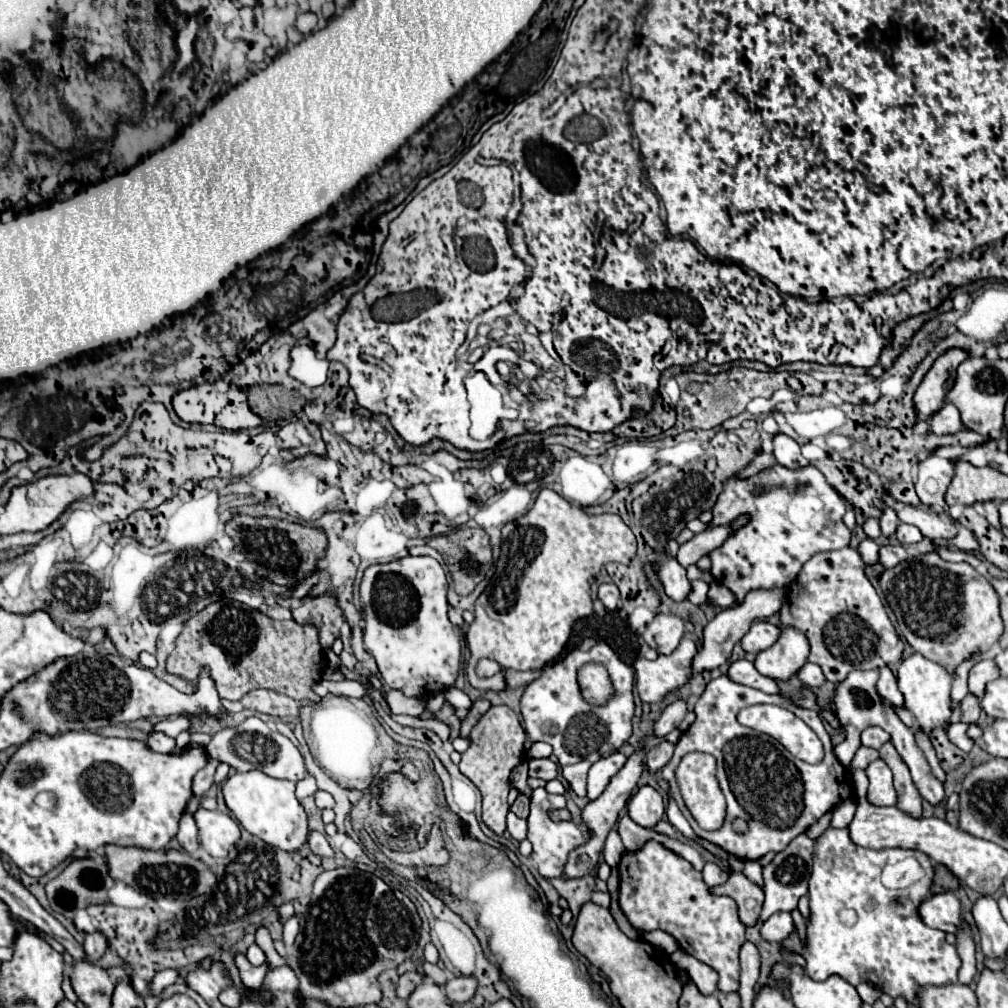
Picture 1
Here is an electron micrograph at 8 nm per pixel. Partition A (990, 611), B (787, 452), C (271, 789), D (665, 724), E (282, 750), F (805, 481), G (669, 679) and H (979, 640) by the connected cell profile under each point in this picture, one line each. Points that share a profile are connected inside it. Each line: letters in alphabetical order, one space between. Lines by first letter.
A H
B
C
D
E
F
G

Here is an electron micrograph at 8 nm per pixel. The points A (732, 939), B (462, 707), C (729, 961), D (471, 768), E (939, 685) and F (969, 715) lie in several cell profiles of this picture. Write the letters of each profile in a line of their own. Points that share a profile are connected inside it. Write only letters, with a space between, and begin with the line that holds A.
A C
B
D
E
F

